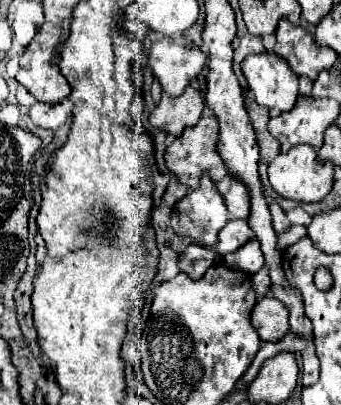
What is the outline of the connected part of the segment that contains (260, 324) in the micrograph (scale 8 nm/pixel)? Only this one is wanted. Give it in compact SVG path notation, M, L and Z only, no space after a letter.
M263 297L257 301L251 323L263 341L279 341L289 333L289 311L275 297Z

